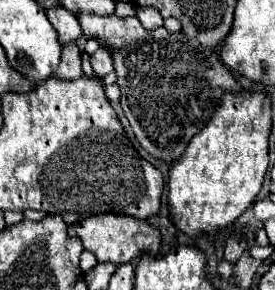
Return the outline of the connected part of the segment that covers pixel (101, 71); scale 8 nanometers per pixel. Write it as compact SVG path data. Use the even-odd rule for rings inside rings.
M99 48L95 54L91 54L91 66L93 66L93 72L101 78L101 76L105 76L105 74L109 74L111 70L113 70L113 66L111 66L111 56L107 54L107 50L103 50L103 48Z

